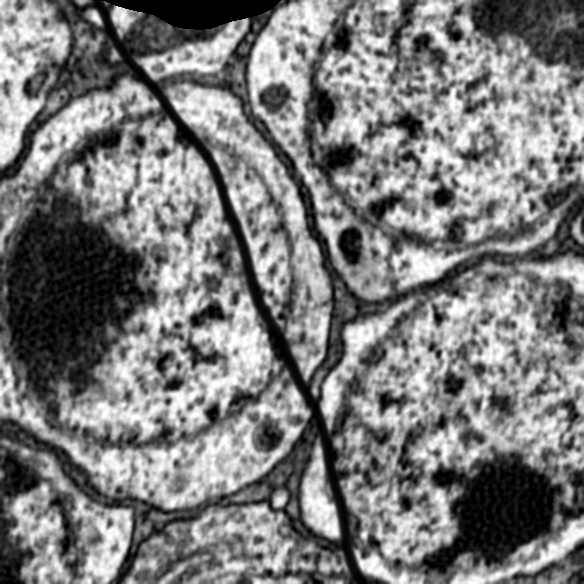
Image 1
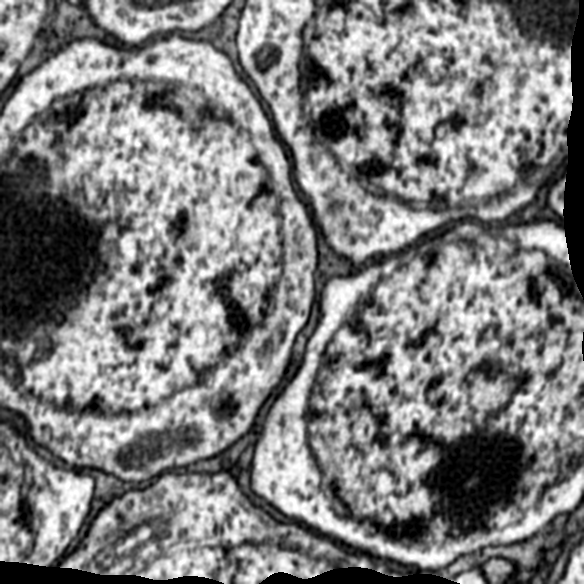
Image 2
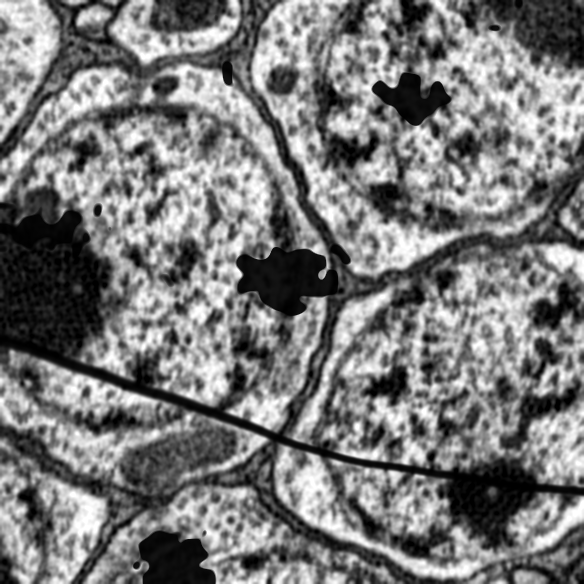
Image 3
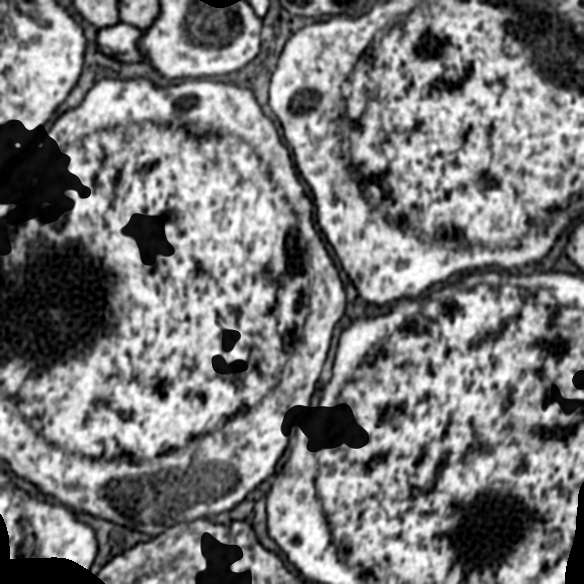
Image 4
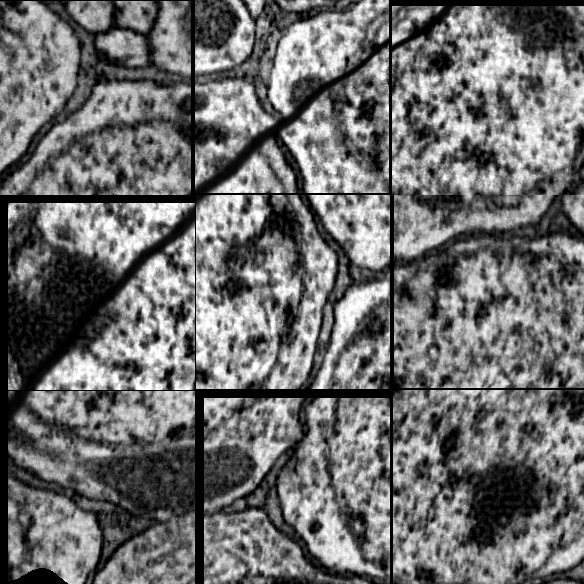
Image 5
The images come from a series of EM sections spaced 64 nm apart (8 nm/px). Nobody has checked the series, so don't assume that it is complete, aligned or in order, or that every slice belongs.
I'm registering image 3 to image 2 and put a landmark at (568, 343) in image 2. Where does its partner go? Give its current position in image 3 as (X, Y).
(583, 368)

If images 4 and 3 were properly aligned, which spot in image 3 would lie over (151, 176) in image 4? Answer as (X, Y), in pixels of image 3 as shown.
(135, 160)

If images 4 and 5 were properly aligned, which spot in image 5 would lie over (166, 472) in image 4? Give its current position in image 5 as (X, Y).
(175, 454)

